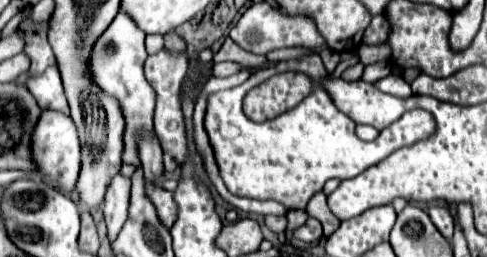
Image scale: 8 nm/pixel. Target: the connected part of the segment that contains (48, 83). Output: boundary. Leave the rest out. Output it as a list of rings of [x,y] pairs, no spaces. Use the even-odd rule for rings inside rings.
[[[48,67],[42,75],[34,75],[26,81],[26,87],[36,97],[42,109],[56,109],[68,115],[68,103],[64,97],[58,67]]]

